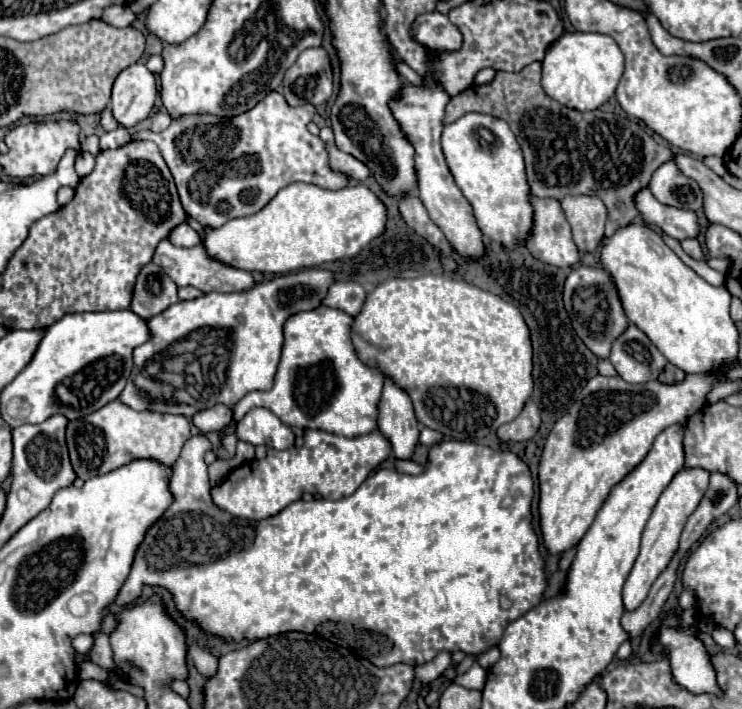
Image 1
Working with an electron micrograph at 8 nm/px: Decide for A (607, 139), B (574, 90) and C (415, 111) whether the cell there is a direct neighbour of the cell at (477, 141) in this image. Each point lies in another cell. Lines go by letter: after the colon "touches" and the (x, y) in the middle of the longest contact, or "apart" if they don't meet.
A: touches (511, 132)
B: apart
C: touches (457, 185)

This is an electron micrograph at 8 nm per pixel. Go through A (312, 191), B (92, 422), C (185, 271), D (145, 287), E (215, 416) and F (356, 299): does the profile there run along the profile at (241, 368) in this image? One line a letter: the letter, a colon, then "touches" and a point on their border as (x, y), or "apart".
A: touches (295, 271)
B: touches (152, 411)
C: touches (232, 292)
D: touches (163, 310)
E: touches (212, 406)
F: touches (326, 293)

